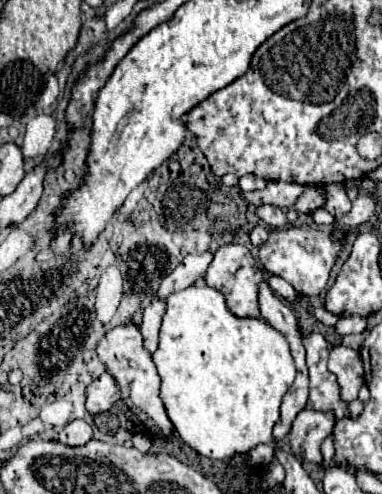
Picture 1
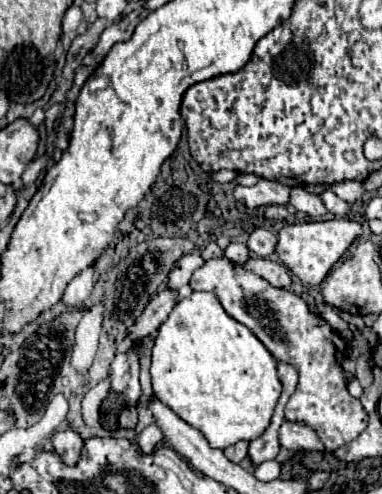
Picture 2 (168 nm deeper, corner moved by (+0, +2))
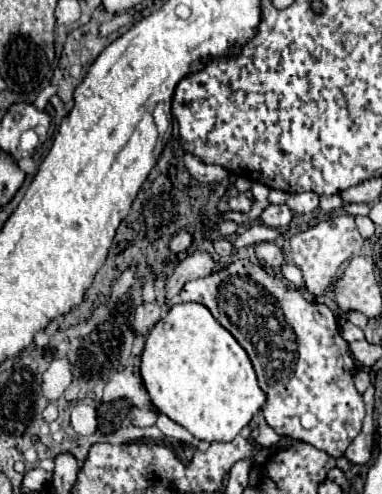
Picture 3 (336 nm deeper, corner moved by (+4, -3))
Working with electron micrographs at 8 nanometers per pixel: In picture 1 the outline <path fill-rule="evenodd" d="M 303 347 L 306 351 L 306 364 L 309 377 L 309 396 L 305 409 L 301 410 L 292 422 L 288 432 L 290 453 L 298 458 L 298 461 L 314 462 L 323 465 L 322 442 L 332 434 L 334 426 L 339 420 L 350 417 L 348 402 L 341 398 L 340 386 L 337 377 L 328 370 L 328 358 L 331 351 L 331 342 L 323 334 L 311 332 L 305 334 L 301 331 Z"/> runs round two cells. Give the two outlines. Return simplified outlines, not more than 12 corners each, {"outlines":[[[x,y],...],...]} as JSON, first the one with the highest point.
{"outlines":[[[301,331],[309,377],[305,409],[350,417],[328,370],[331,342]],[[303,409],[288,432],[298,461],[323,465],[322,442],[336,426],[332,412]]]}

